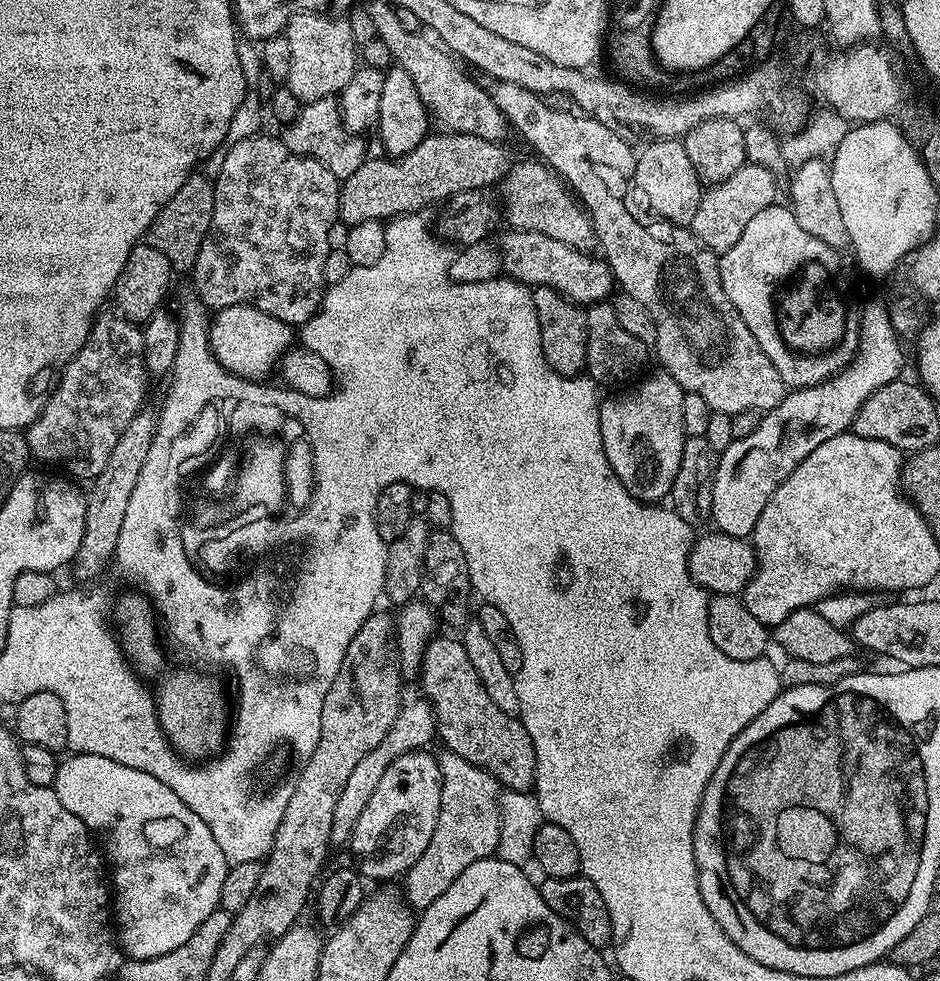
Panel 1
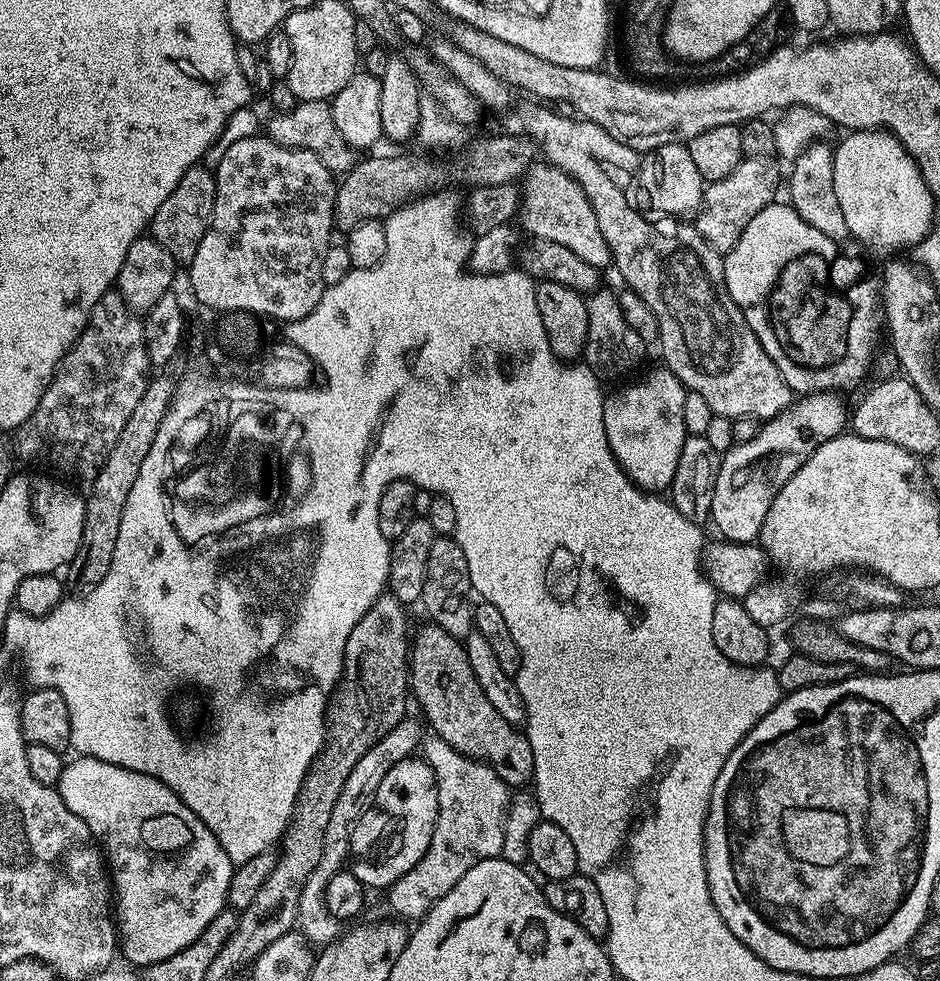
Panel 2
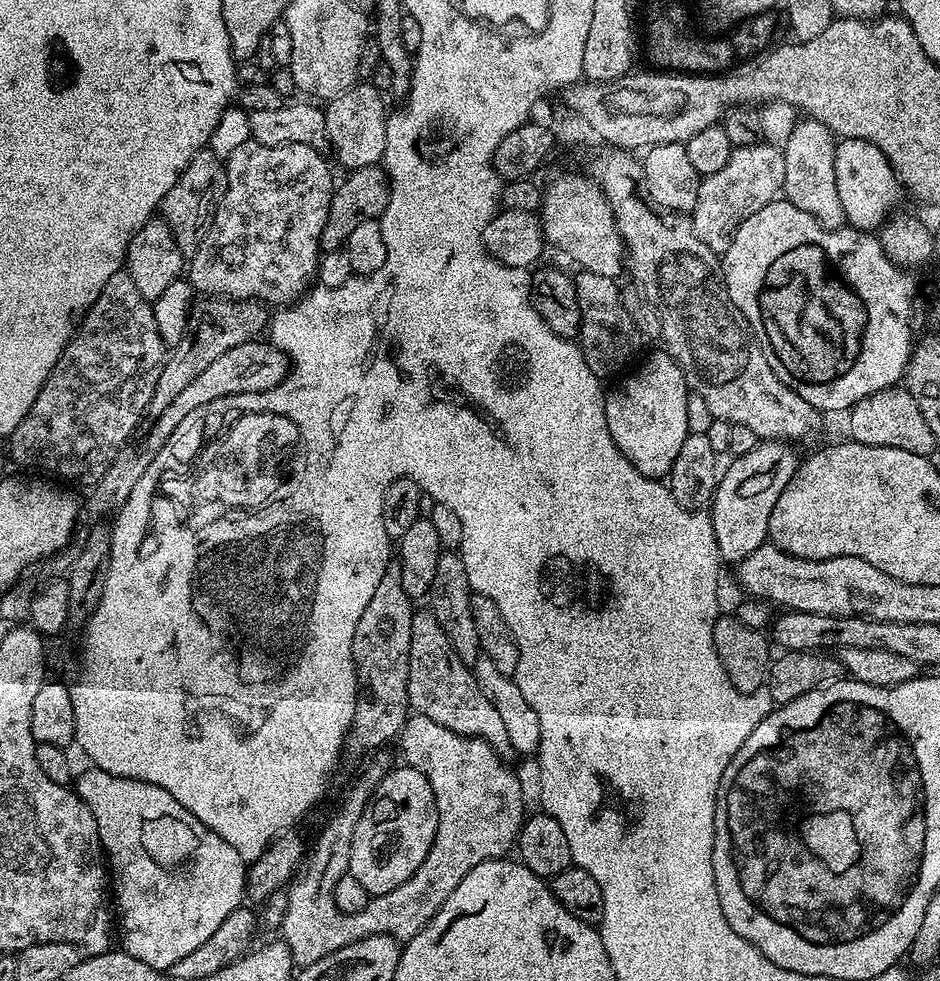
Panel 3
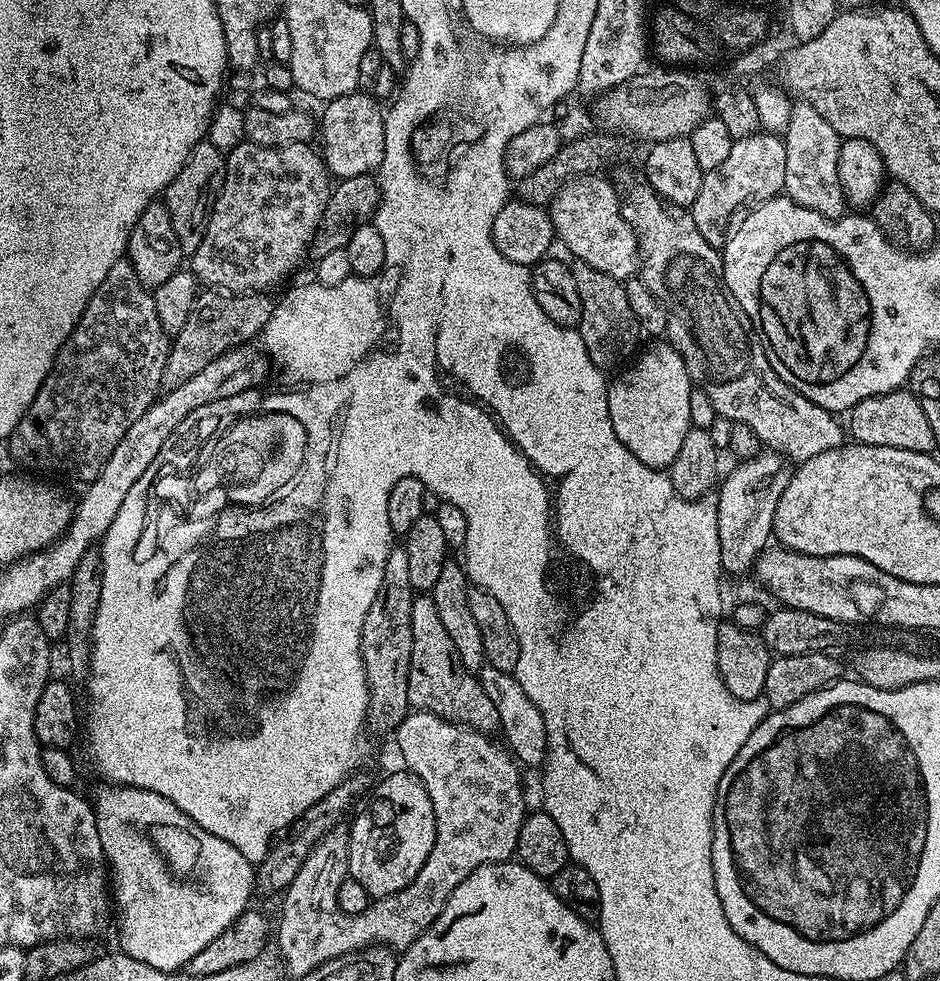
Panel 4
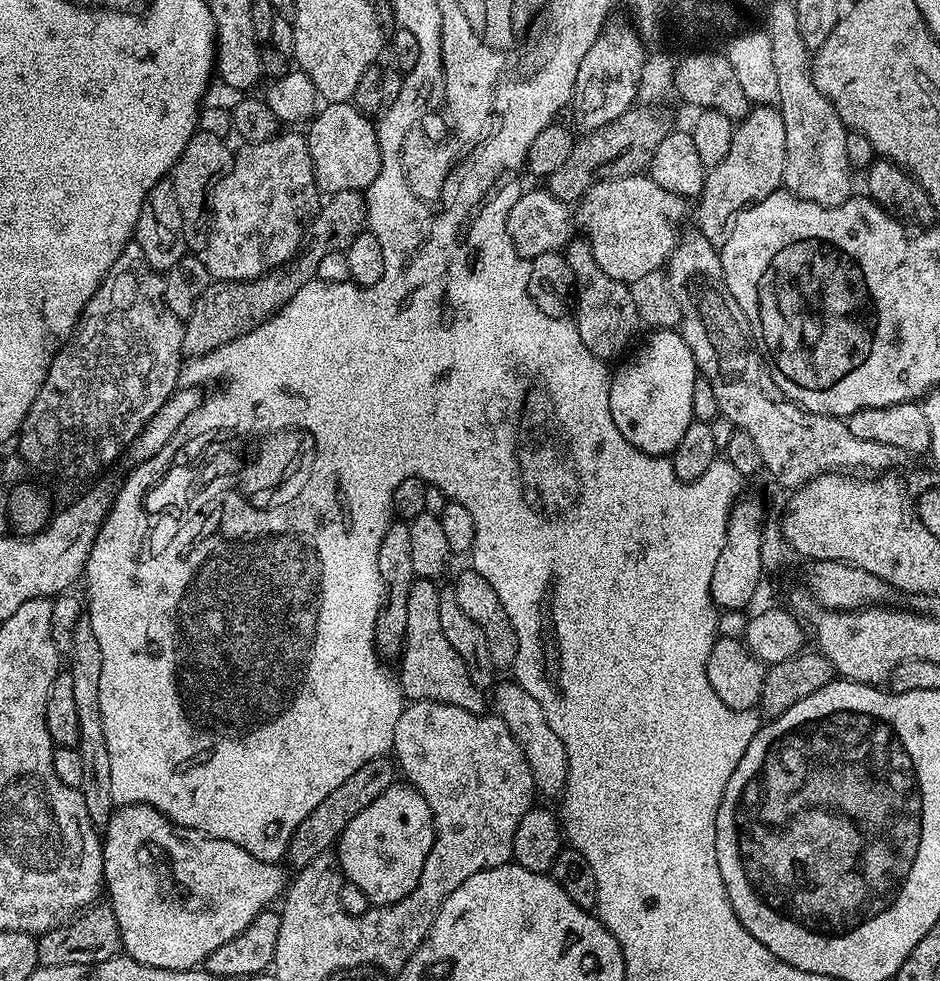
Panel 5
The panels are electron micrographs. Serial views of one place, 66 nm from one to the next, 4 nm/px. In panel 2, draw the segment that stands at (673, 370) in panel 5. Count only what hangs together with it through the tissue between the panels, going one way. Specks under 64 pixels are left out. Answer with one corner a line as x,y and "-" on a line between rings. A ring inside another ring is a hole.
659,366
641,380
620,388
604,402
606,438
620,469
645,493
660,494
671,489
678,454
686,439
682,422
683,382
666,366

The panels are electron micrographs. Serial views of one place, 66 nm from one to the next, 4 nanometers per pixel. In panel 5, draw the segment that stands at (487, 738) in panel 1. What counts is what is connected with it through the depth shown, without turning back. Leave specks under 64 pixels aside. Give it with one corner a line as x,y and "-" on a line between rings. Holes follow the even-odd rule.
423,578
413,580
410,586
410,598
406,598
406,634
398,660
400,690
412,702
432,700
434,703
461,707
464,711
483,713
485,693
470,682
466,662
458,658
458,650
454,650
446,634
442,634
442,622
438,618
441,589
436,586
433,581

